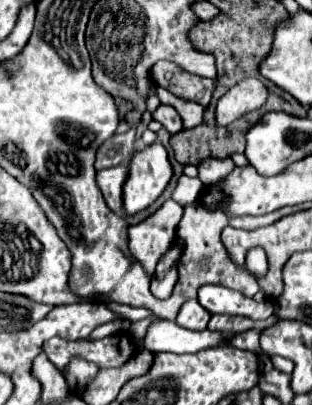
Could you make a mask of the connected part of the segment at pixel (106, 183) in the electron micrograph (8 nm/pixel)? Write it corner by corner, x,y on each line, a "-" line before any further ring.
124,165
102,169
96,173
96,185
114,213
122,213
122,185
126,181
128,169

